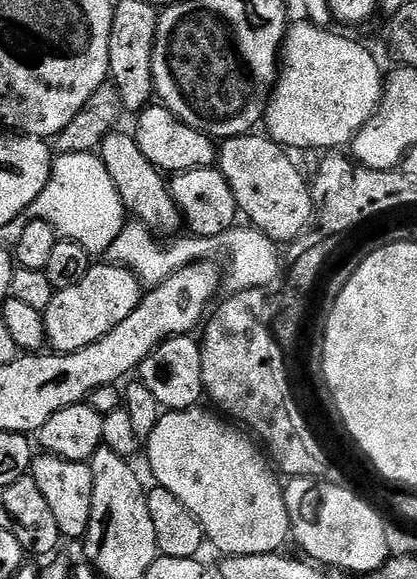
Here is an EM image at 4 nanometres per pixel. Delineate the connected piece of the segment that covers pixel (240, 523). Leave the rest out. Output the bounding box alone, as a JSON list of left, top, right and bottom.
[147,406,291,556]

